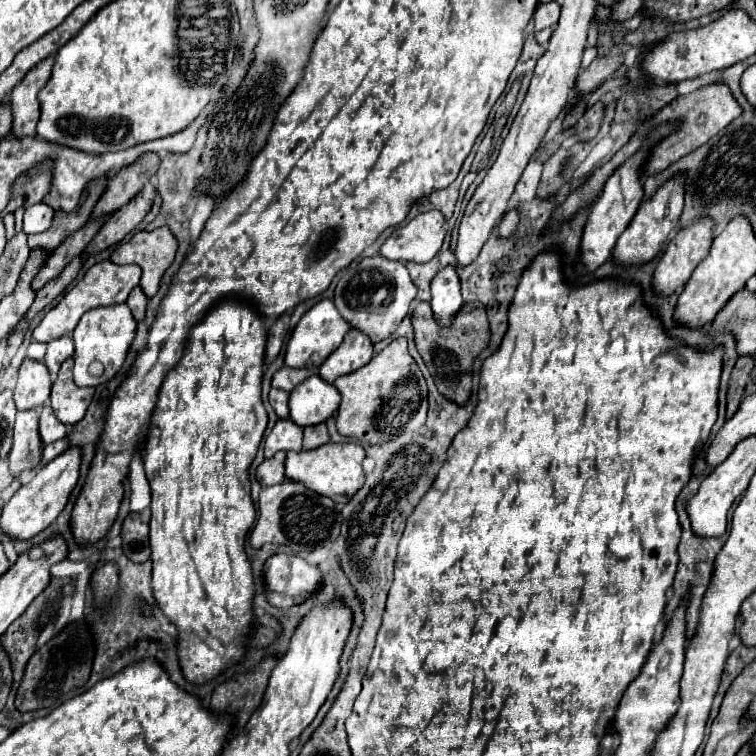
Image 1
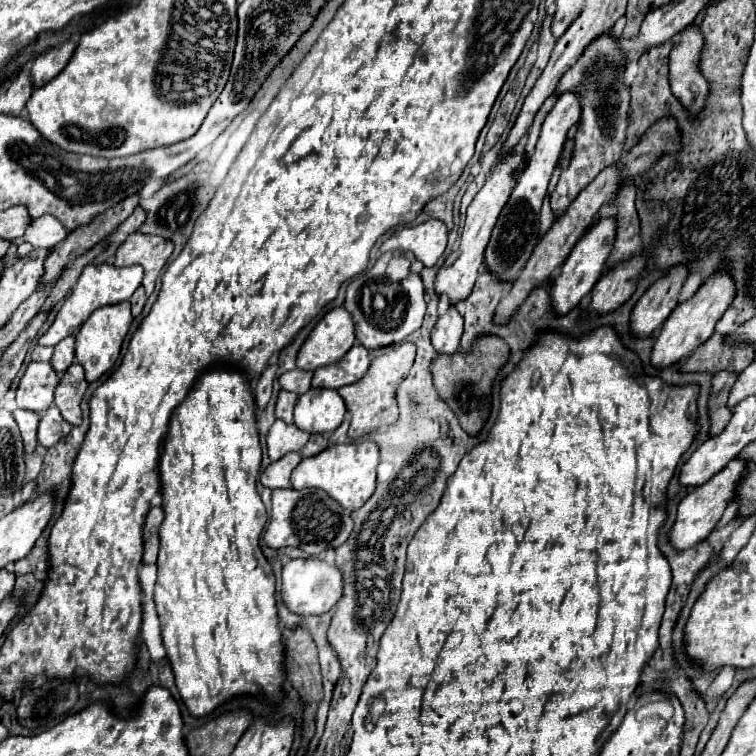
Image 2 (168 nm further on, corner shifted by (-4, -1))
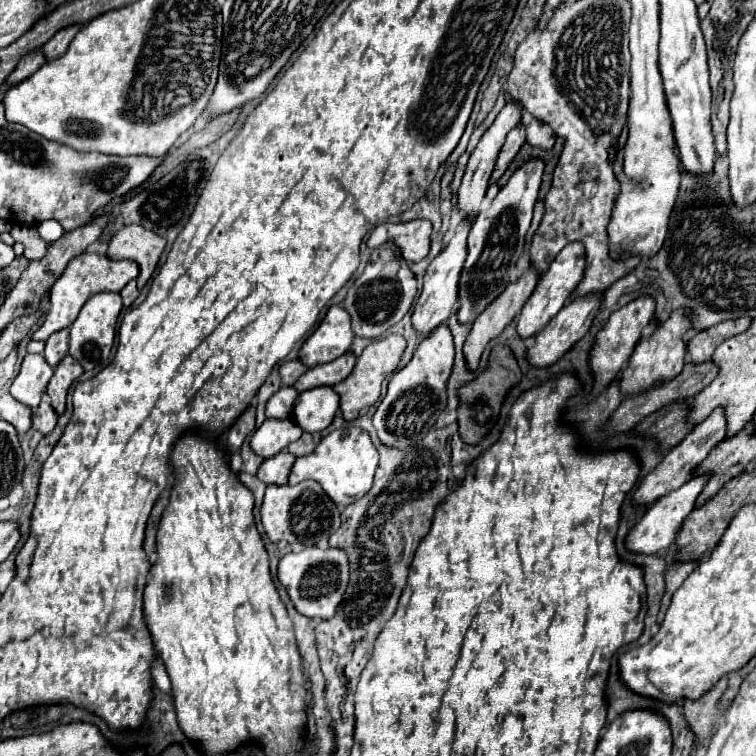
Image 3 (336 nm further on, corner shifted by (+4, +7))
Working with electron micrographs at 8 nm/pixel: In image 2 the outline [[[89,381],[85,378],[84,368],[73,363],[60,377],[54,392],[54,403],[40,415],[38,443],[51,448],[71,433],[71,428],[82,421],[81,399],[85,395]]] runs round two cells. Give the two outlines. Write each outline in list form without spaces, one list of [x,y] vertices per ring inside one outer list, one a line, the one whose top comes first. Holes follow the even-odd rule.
[[[73,363],[60,377],[60,382],[56,386],[54,404],[60,410],[62,418],[72,427],[82,422],[80,404],[89,384],[85,378],[84,368],[78,363]]]
[[[54,403],[44,414],[40,415],[40,422],[38,425],[38,443],[41,443],[45,448],[51,448],[68,436],[71,433],[72,425],[67,423],[64,418],[62,418],[60,410],[57,409]]]

